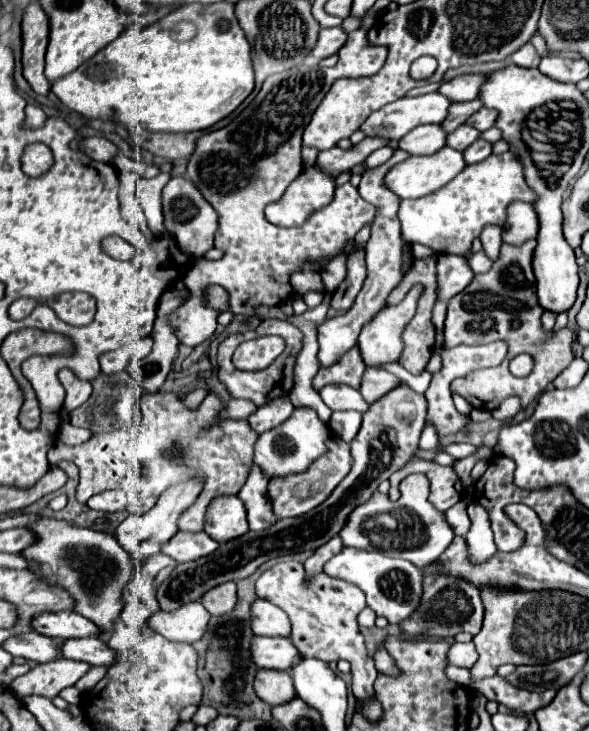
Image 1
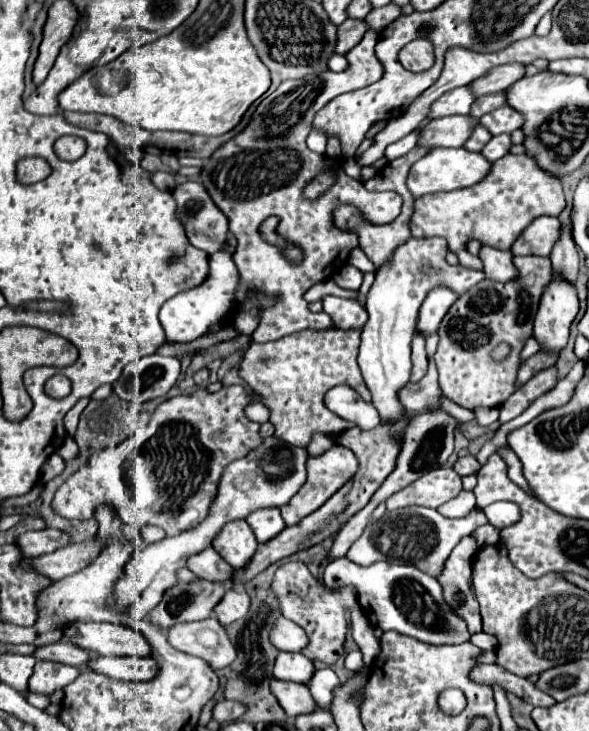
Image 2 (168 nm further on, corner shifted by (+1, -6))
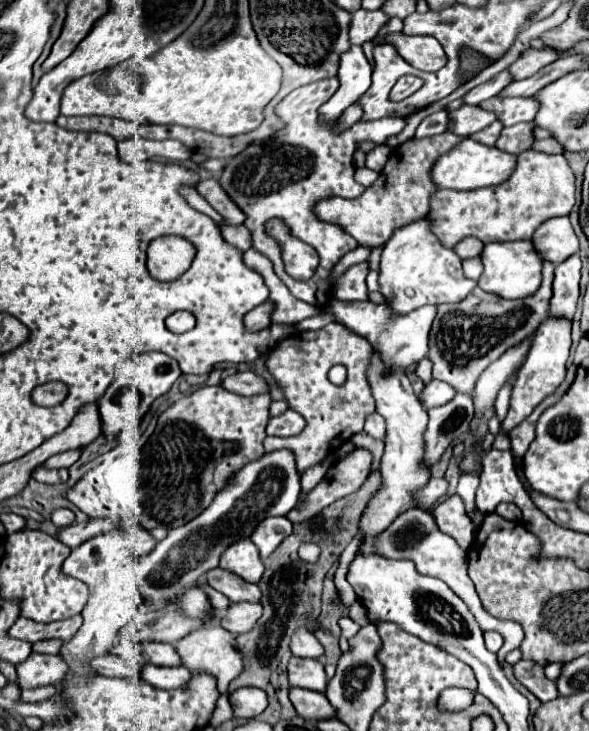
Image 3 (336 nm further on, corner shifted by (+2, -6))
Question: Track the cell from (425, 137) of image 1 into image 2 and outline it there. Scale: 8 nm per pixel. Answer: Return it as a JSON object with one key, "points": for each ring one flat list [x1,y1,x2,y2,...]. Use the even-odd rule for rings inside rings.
{"points":[[451,115,451,117,433,119,421,129,419,145,427,145,431,149,433,147,463,147,477,125,479,121,473,119,471,115]]}

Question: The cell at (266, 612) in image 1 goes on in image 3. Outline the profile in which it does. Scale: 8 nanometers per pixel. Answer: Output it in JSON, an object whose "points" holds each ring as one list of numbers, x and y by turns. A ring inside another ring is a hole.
{"points":[[296,629,294,637,290,641,290,651,296,657,312,657,312,659,316,659,316,657,322,655,324,649,322,649,322,645,318,643,318,639,310,631]]}

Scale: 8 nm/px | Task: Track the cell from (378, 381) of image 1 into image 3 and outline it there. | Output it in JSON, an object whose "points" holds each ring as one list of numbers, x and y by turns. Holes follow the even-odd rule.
{"points":[[432,379,430,383,424,385,422,393,420,393,420,403,430,409,430,407,436,407,436,405,442,405,442,403,448,403,452,397,456,395,456,391,446,385,444,381,438,381,438,379]]}

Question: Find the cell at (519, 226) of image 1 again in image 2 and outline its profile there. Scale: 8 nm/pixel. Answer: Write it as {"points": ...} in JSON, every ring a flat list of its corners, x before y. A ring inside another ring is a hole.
{"points":[[537,217,515,241,513,255,549,257,553,245,561,237,561,221,557,217]]}

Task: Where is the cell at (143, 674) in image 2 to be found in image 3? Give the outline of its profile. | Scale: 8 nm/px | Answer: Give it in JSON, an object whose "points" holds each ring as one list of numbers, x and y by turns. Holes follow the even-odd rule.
{"points":[[144,665,140,671,140,679,158,687,158,689,176,689,190,681,190,671,186,667,158,667,158,665]]}

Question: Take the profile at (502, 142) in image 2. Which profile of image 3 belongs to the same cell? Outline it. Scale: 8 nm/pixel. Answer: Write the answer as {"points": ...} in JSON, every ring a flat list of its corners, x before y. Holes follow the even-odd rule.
{"points":[[518,123,512,127,504,127,496,141,496,149,502,149,504,153,510,153,510,155,518,155,518,153,530,149,530,145,534,141,532,125,534,123]]}

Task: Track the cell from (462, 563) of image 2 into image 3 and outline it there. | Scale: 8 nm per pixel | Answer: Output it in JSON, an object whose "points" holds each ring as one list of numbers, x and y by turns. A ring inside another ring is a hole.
{"points":[[452,495,436,505,432,509,432,515,438,521,438,527,446,529,446,533,450,533,462,549,468,549,474,543,476,525,468,519,464,501,458,495]]}

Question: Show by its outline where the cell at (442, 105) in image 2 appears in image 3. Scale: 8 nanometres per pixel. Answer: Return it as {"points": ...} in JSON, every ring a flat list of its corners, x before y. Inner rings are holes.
{"points":[[504,70,497,74,496,77,492,77,490,81,486,81,486,83,482,83,482,85,470,89,470,91,462,97,462,101,464,101,466,105,480,105,482,101,486,101,486,99,498,95,510,81,512,81,510,74,507,70]]}

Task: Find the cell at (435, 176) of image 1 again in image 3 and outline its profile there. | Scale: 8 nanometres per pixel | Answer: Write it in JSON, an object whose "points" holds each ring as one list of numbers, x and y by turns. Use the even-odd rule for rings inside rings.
{"points":[[462,139,448,153,438,157,436,165,432,165,432,169,430,169,430,181,438,189,472,191,472,189,490,187,490,185,498,185,498,183,506,181,506,177,510,177,510,173,514,171,514,165,516,165,516,155,498,151,496,147,486,147,472,139]]}

